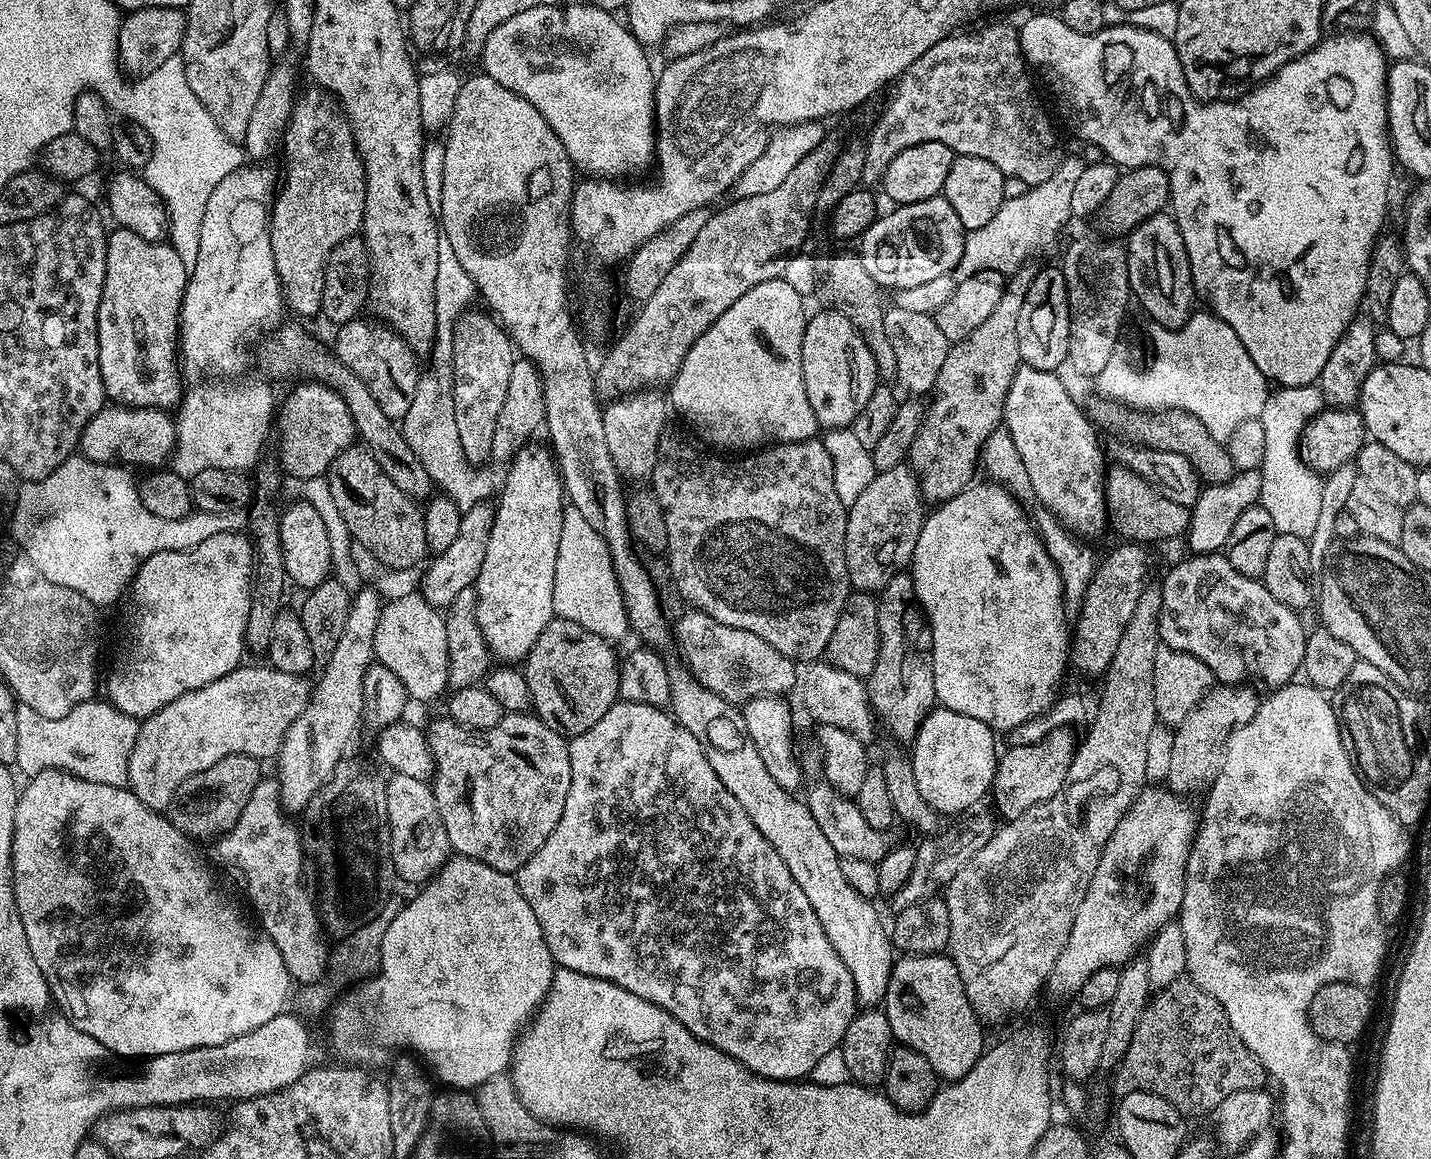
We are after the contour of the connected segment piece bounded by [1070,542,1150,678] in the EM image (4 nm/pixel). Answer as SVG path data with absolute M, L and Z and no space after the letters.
M1120 542L1108 557L1101 559L1096 565L1090 586L1086 590L1080 611L1074 620L1074 631L1070 636L1070 664L1084 676L1103 677L1114 658L1114 650L1118 650L1118 642L1122 642L1122 630L1126 630L1126 622L1130 622L1134 614L1134 606L1138 606L1138 598L1142 598L1142 590L1149 583L1148 552L1143 543Z

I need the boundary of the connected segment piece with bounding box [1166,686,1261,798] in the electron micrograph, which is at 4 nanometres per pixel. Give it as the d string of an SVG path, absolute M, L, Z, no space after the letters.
M1216 686L1204 697L1199 706L1183 720L1175 729L1176 737L1172 740L1172 749L1168 752L1168 781L1166 787L1169 793L1181 798L1187 797L1187 792L1207 789L1216 779L1218 770L1222 770L1226 742L1234 730L1246 726L1250 718L1258 710L1261 697L1256 696L1252 686Z

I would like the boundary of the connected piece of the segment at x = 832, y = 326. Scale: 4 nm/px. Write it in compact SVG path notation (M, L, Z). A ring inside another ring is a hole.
M825 306L821 312L807 317L802 338L802 374L806 382L806 398L810 398L810 406L814 406L816 423L821 429L846 428L853 424L866 402L870 402L870 394L878 387L878 373L874 354L866 350L866 342L850 326L850 318L836 311L831 306Z

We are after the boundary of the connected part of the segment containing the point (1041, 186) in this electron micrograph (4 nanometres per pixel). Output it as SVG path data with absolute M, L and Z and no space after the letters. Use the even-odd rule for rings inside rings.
M1065 155L1054 174L1042 183L1031 185L1021 197L1004 200L998 213L985 226L965 233L962 258L952 275L959 282L982 270L998 270L1012 275L1032 254L1050 245L1067 220L1071 219L1073 189L1081 177L1085 162L1081 155Z

